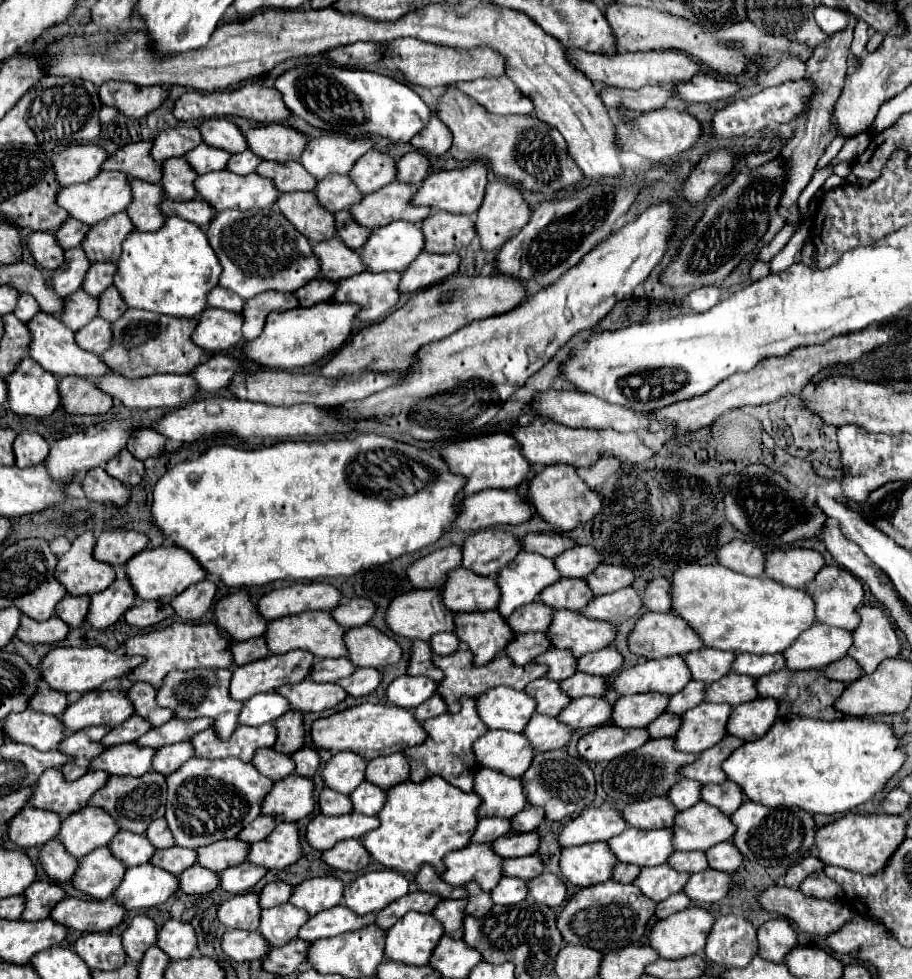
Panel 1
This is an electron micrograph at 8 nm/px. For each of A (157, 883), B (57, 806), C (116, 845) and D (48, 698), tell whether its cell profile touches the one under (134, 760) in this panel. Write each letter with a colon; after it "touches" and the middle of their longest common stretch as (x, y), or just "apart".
A: apart
B: touches (101, 770)
C: apart
D: apart

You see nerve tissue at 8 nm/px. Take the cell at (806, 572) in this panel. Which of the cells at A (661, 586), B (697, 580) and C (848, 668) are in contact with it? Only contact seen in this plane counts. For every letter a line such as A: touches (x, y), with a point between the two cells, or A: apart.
A: apart
B: touches (781, 583)
C: apart

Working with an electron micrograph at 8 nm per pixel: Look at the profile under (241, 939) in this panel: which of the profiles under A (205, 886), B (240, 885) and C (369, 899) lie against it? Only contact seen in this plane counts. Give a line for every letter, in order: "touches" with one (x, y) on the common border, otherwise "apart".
A: apart
B: apart
C: apart

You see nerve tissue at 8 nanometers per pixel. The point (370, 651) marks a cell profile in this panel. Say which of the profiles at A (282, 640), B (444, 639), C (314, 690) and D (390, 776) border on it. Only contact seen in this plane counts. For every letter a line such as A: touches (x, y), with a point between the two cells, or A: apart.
A: touches (344, 643)
B: apart
C: apart
D: apart

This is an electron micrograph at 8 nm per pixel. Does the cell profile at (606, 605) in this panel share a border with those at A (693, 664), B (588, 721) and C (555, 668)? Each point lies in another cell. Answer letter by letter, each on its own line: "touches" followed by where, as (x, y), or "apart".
A: apart
B: apart
C: apart

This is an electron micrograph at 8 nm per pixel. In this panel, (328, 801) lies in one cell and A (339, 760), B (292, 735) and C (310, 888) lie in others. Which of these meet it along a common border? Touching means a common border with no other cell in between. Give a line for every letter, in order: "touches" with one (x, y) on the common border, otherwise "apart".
A: touches (336, 791)
B: apart
C: apart

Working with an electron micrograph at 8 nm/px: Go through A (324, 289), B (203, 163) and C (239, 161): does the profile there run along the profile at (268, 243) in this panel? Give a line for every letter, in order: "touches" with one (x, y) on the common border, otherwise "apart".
A: touches (306, 283)
B: apart
C: apart

